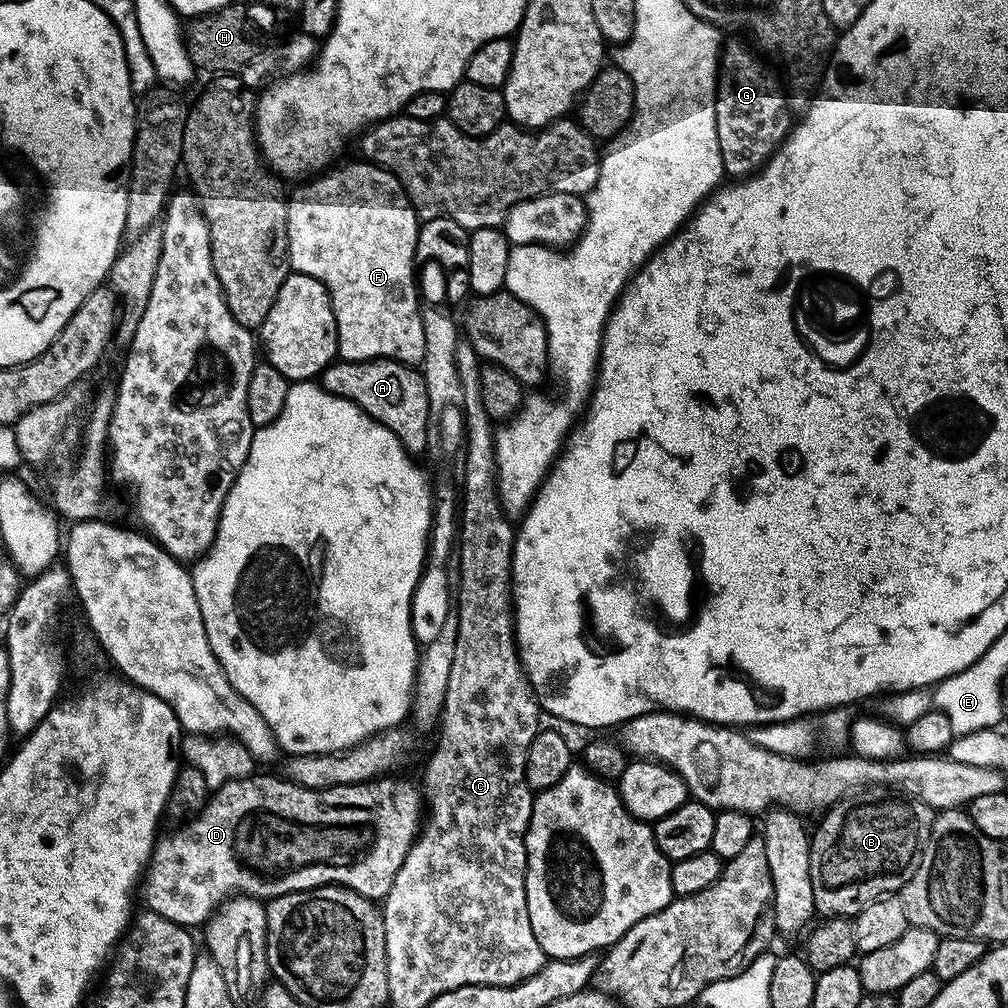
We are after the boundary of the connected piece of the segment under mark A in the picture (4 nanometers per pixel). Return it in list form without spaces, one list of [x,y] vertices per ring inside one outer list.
[[[337,359],[320,373],[318,380],[327,392],[354,401],[363,412],[389,428],[409,454],[417,454],[427,446],[428,419],[433,419],[434,404],[425,377],[415,367],[398,360]]]

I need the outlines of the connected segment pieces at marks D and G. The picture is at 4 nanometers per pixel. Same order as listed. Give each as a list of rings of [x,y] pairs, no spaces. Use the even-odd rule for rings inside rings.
[[[253,774],[241,780],[231,780],[222,787],[215,789],[211,793],[210,799],[205,804],[197,816],[191,817],[177,832],[172,832],[169,836],[161,835],[157,839],[156,847],[152,850],[150,867],[146,872],[146,880],[152,883],[152,888],[144,892],[144,900],[147,911],[154,914],[162,914],[162,918],[170,918],[170,922],[181,924],[184,928],[195,929],[195,924],[199,926],[207,925],[212,913],[228,899],[229,896],[242,895],[252,896],[261,902],[267,902],[276,896],[285,896],[291,892],[309,892],[311,888],[320,888],[324,884],[341,884],[344,888],[354,890],[362,894],[366,899],[373,902],[383,901],[388,895],[390,886],[402,870],[402,862],[406,862],[406,854],[412,849],[412,843],[422,828],[422,792],[419,787],[407,784],[404,780],[388,780],[390,778],[377,778],[369,783],[336,785],[326,789],[308,789],[298,785],[289,778],[276,776],[260,776]]]
[[[732,40],[729,44],[727,41],[720,49],[716,69],[714,126],[718,130],[718,150],[722,150],[724,175],[728,178],[753,176],[760,171],[761,166],[780,149],[794,123],[794,116],[788,113],[781,77],[776,77],[763,64],[765,61],[745,44],[740,40]]]

